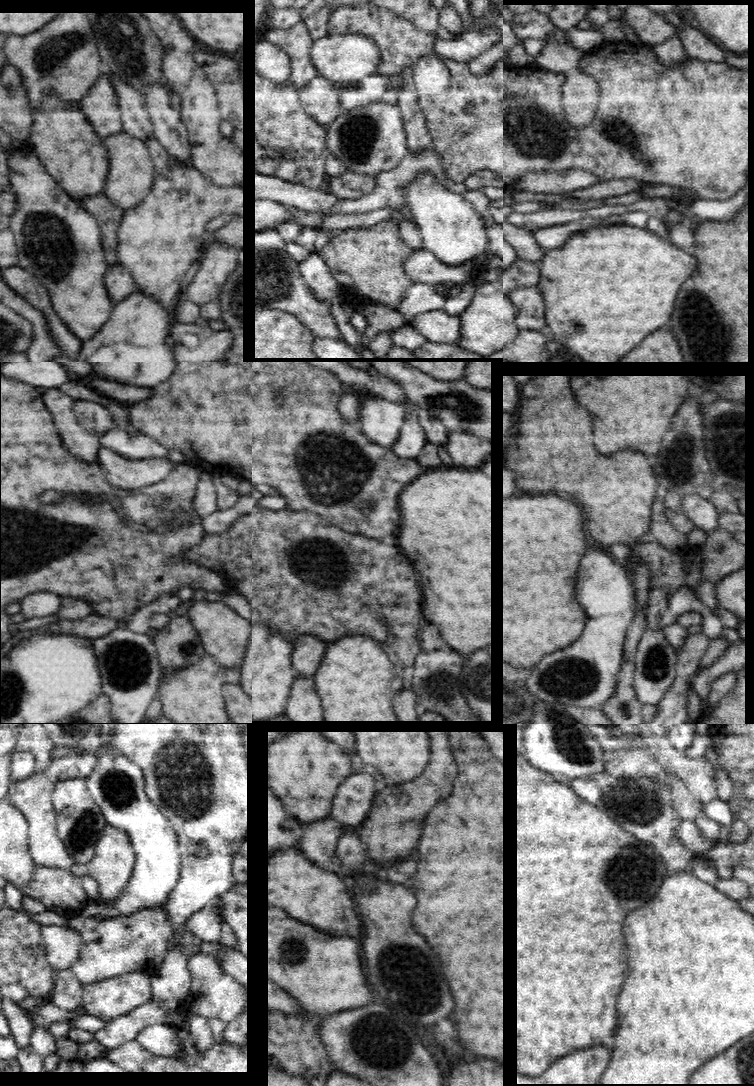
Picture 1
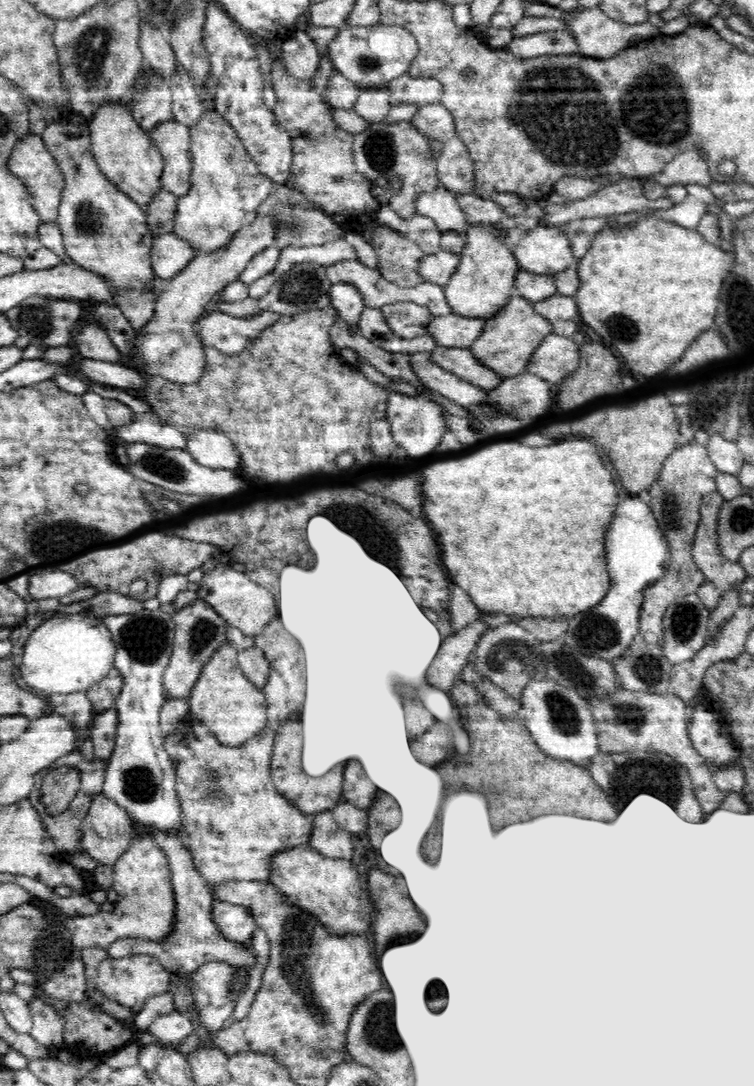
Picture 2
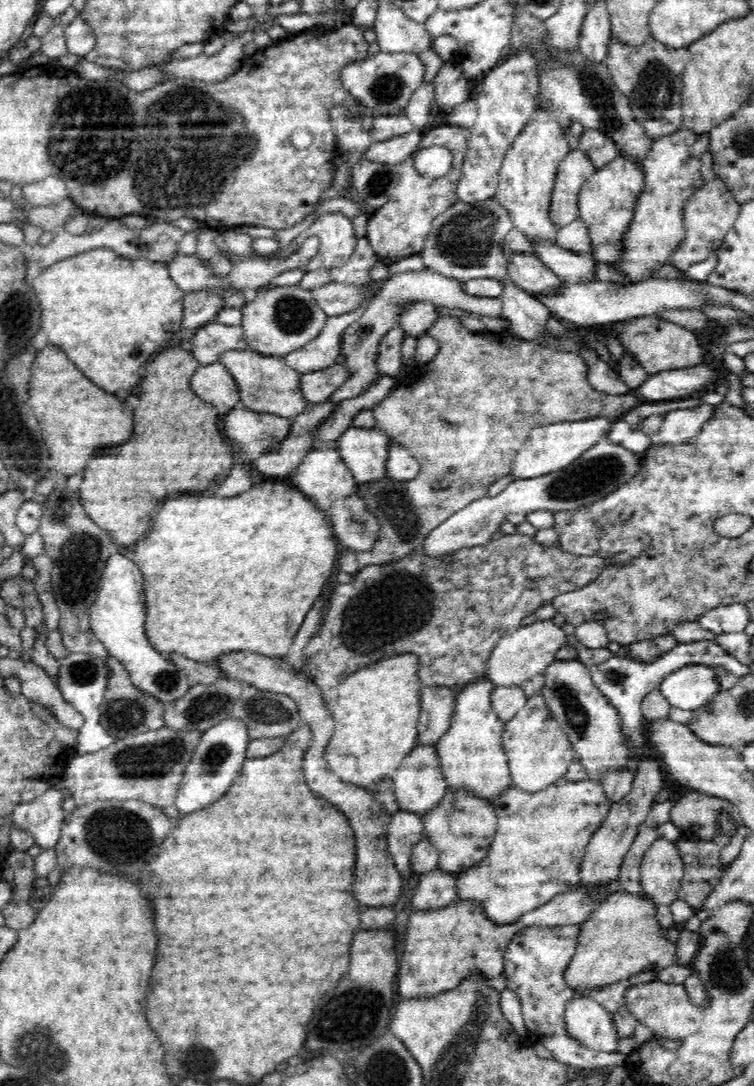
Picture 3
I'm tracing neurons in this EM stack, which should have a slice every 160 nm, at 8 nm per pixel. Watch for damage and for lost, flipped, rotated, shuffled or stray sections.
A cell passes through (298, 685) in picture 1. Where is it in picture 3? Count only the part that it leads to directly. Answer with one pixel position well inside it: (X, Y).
(418, 786)

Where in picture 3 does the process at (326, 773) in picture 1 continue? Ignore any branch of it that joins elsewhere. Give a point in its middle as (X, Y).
(461, 829)

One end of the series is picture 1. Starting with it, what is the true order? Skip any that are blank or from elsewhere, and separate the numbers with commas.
1, 2, 3

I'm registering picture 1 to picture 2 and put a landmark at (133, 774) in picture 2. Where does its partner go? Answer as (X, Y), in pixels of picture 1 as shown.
(107, 781)

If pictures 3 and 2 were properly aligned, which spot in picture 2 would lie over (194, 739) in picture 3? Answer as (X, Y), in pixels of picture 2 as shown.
(569, 684)

